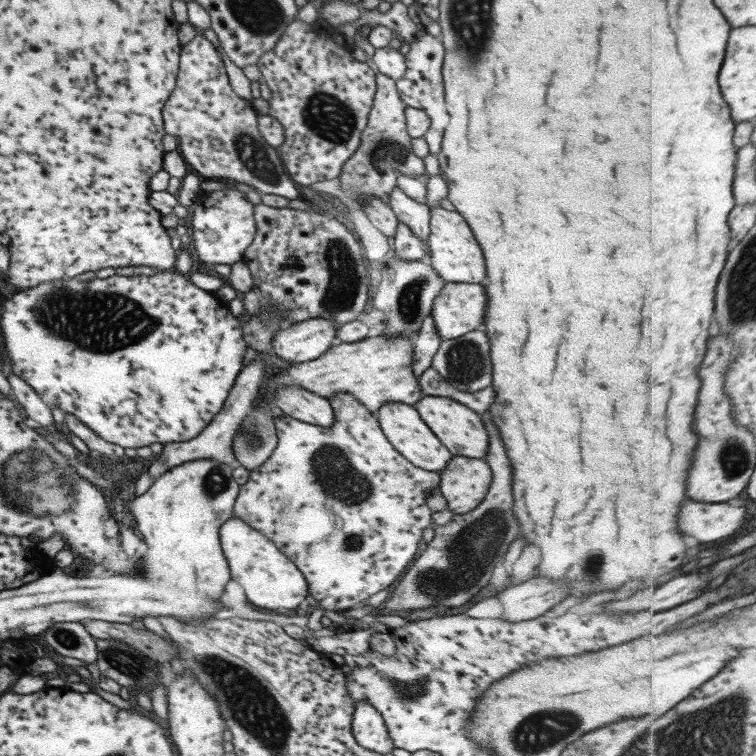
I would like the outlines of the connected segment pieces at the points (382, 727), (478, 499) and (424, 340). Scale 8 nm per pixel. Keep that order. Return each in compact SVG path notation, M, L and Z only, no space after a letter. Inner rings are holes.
M369 702L355 704L352 732L356 742L369 751L384 755L395 748L382 715Z
M453 456L448 468L440 472L439 487L448 502L448 508L456 515L474 510L484 500L492 482L492 470L487 462L467 456Z
M432 315L424 318L422 326L419 328L420 332L412 339L412 372L416 378L422 376L422 374L431 367L432 359L441 347L440 336L436 332L437 328L435 320Z

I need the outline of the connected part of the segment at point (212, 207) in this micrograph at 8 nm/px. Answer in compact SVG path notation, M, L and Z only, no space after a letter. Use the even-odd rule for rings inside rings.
M224 188L218 191L198 195L191 206L192 226L189 230L194 239L194 248L201 262L210 264L234 264L242 261L246 249L252 244L257 231L254 207L245 192L236 188Z

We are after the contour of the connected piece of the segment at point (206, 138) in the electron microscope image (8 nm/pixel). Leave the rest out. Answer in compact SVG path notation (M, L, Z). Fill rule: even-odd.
M201 33L181 47L175 89L162 114L165 134L177 137L179 153L196 172L210 179L248 184L261 194L277 194L289 201L300 198L277 149L258 130L258 112L232 89L219 52Z

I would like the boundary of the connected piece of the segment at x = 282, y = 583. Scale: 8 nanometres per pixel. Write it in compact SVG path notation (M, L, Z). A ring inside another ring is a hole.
M232 516L219 528L219 537L223 555L229 564L231 578L242 585L247 599L254 608L268 609L274 613L284 613L295 610L308 596L308 583L300 569L267 536L245 523L245 520Z

